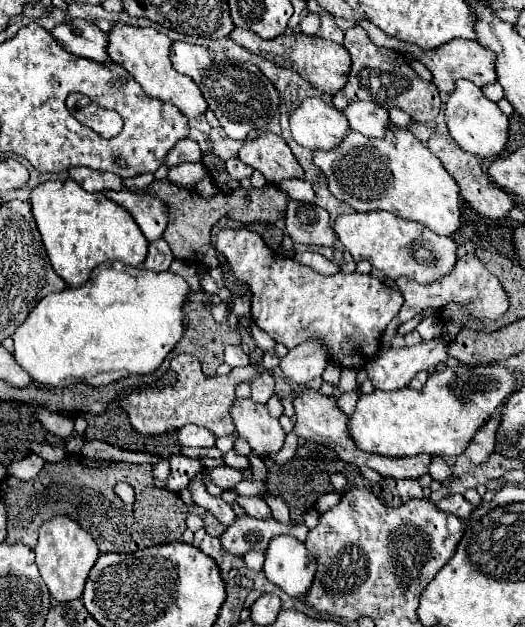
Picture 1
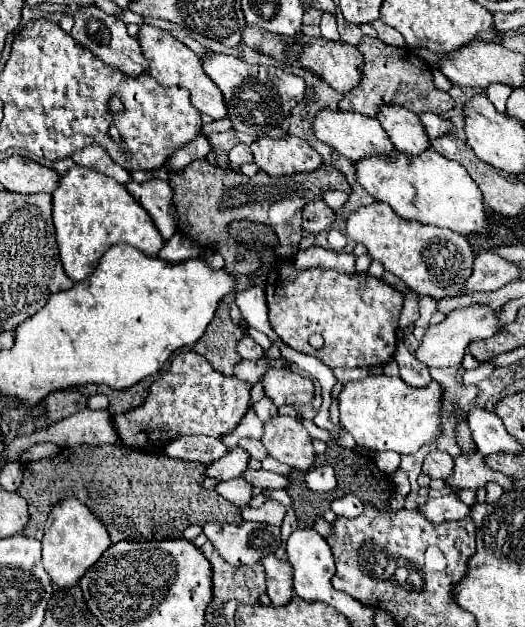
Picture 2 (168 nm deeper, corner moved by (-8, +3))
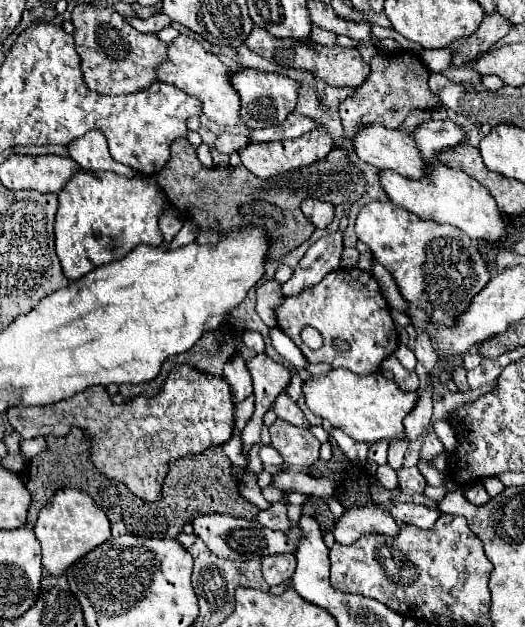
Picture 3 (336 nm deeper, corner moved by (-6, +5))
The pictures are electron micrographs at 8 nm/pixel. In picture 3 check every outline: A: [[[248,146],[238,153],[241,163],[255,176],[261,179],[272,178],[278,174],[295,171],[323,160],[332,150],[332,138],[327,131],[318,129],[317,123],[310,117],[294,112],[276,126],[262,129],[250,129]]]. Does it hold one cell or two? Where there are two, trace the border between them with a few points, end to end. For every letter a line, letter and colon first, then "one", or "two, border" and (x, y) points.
A: two, border (317, 129), (308, 131), (299, 137), (248, 143)

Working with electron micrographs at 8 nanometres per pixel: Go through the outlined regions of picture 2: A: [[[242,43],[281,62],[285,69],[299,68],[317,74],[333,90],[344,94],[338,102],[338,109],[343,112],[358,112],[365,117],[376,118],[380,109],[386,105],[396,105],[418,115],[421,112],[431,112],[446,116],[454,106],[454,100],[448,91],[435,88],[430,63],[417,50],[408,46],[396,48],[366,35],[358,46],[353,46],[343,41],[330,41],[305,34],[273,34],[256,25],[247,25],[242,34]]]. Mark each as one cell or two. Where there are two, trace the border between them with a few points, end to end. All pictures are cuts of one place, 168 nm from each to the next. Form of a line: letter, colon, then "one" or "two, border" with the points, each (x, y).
A: two, border (358, 46), (357, 49), (363, 58), (361, 78), (358, 84), (344, 94)

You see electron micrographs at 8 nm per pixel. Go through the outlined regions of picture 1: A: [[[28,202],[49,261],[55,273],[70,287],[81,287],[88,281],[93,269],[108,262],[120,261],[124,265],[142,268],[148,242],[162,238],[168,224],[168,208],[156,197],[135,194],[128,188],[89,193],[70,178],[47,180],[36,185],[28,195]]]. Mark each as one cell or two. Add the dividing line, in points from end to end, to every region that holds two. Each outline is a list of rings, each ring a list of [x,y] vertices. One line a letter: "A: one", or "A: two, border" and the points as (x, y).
A: two, border (104, 192), (109, 199), (119, 204), (132, 217), (148, 241)

